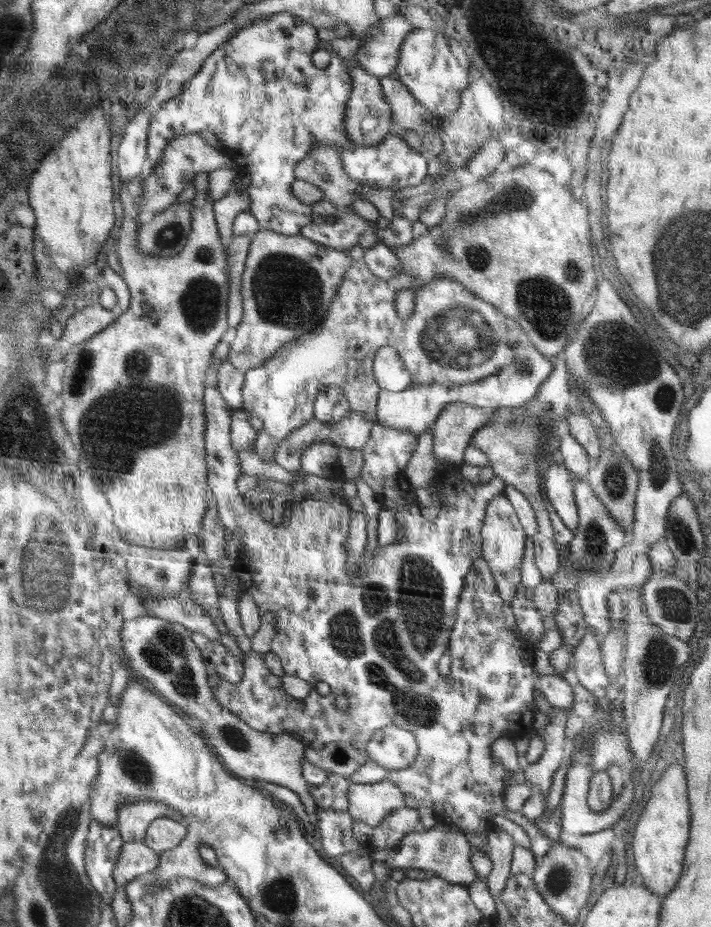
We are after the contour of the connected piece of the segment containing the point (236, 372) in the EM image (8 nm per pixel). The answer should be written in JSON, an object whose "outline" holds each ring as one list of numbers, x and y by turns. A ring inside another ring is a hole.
{"outline":[[228,360,218,364,216,372,216,386,221,392,223,399,230,409,240,409,243,405,243,382,245,380,245,372,236,368]]}

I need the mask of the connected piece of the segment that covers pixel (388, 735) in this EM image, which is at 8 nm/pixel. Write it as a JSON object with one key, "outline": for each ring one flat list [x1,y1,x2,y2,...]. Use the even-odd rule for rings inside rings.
{"outline":[[396,725,379,728,367,744,368,760,386,770,400,771,410,766,419,754,415,736]]}

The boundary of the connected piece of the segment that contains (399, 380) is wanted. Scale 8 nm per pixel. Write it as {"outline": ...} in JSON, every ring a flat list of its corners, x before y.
{"outline":[[386,345,376,352,373,360,373,372,378,386,389,391,401,391,414,382,399,352]]}

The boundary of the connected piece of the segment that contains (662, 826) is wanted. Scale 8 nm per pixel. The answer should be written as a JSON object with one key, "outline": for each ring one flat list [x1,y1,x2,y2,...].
{"outline":[[672,764,670,767,665,769,660,780,654,784,652,794,650,794,649,799,645,803,643,812,641,813,640,818,638,818,638,822,636,822,636,828,634,829,633,836,634,860,637,870,640,872,636,879,639,883,646,885,656,896,664,898,664,896,666,896,676,886,680,876,682,876,685,848,686,844,688,844,688,828,690,828,690,810,688,810,688,794,686,794,686,776,684,776,684,770,682,770,682,766,680,766,680,764]]}

